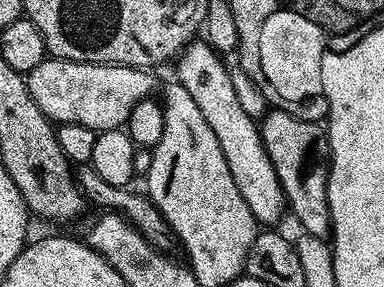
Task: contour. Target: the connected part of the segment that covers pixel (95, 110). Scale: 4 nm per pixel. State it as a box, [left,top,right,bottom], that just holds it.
[27,56,154,132]

